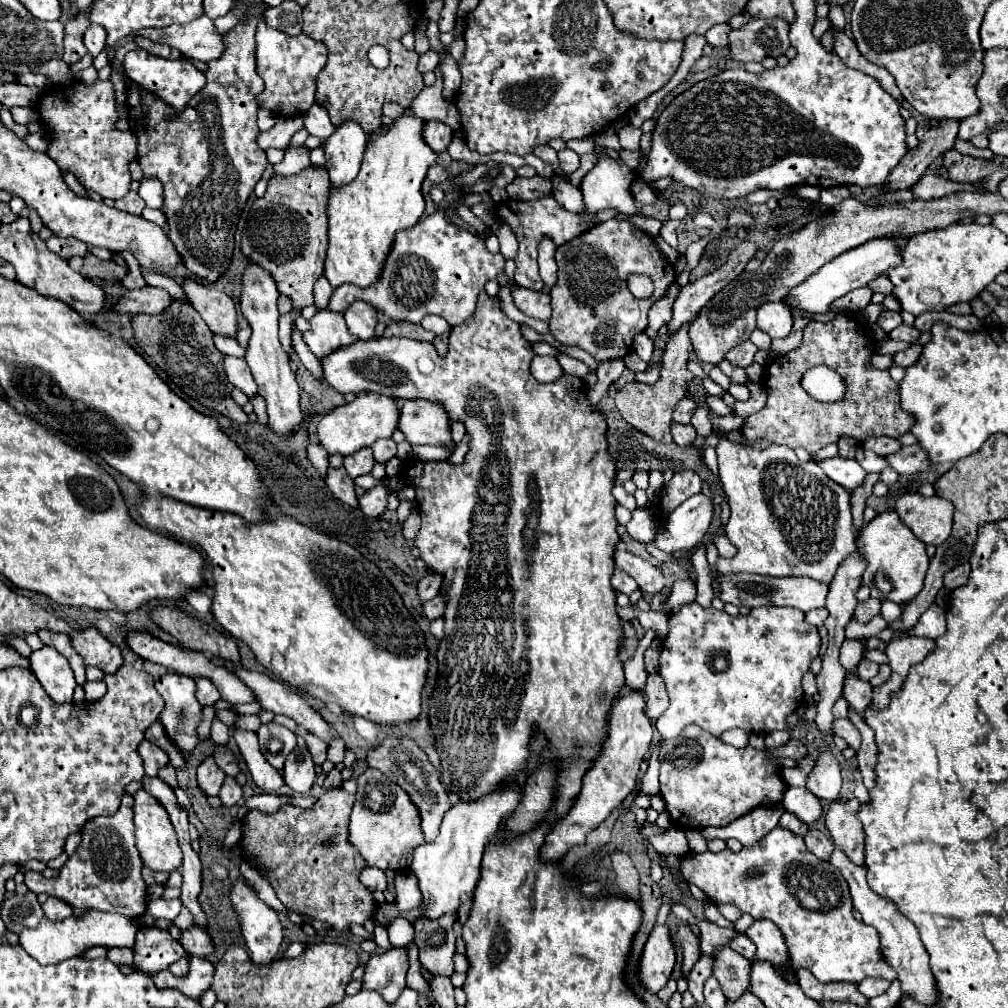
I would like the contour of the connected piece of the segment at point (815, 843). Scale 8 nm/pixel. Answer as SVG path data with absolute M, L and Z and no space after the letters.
M808 830L808 834L804 836L804 842L806 842L808 850L814 852L818 858L830 860L830 856L834 852L834 844L822 830Z

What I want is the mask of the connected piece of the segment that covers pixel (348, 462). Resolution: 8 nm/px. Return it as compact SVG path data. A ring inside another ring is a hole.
M360 448L354 454L344 456L344 468L350 474L350 478L358 478L364 474L370 474L374 466L374 458L372 458L372 450L370 448Z

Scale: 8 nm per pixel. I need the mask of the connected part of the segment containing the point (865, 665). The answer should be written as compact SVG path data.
M860 660L860 664L858 664L858 676L862 678L862 680L872 680L876 674L878 674L878 670L880 670L880 664L878 662L872 662L872 660Z

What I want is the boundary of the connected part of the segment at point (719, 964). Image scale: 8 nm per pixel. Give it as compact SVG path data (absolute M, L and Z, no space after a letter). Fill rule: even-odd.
M720 948L714 954L714 978L720 982L728 1002L738 1000L750 988L750 960L732 948Z

